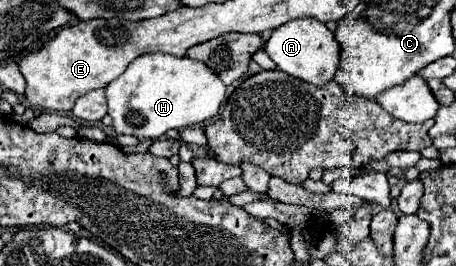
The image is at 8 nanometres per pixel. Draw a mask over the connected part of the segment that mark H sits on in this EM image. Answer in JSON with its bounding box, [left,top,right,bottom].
[106,53,226,139]

